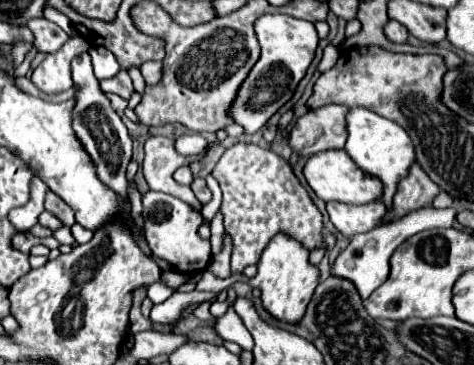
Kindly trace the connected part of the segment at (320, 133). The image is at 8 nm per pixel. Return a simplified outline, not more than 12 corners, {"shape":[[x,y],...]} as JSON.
{"shape":[[349,107],[307,111],[289,131],[301,157],[343,149]]}

